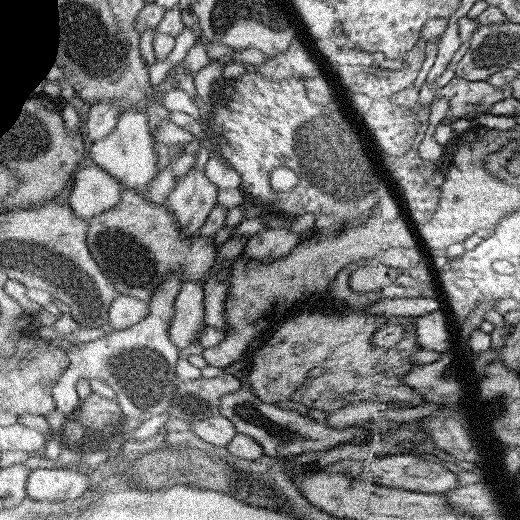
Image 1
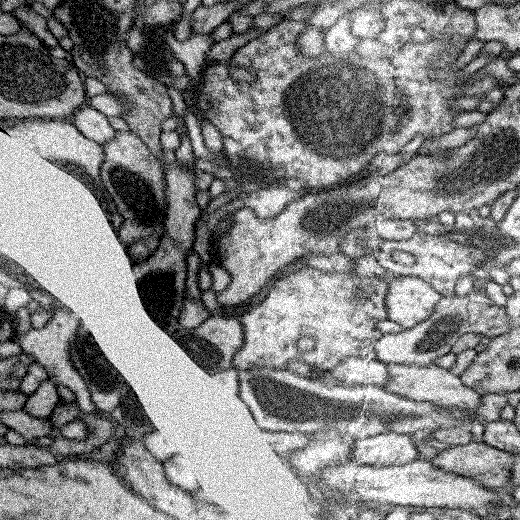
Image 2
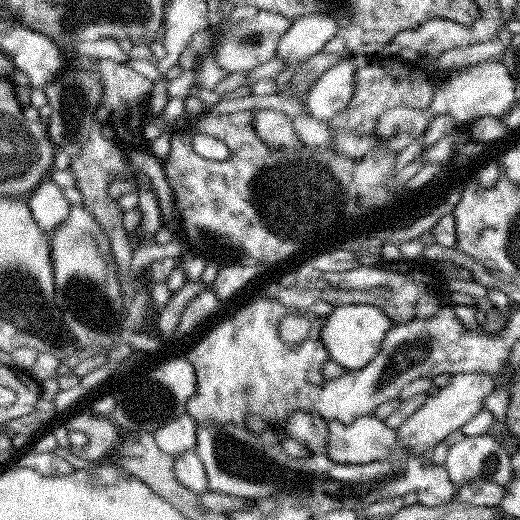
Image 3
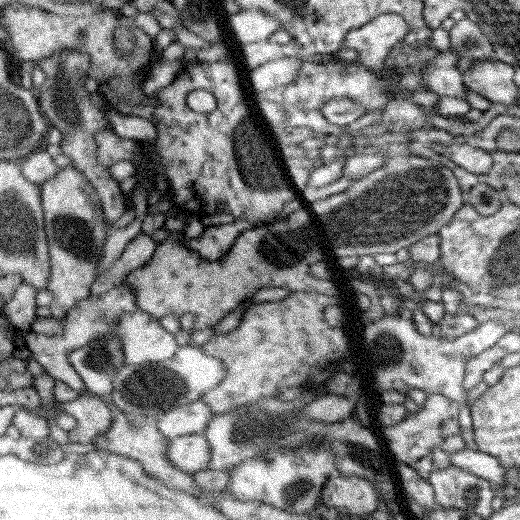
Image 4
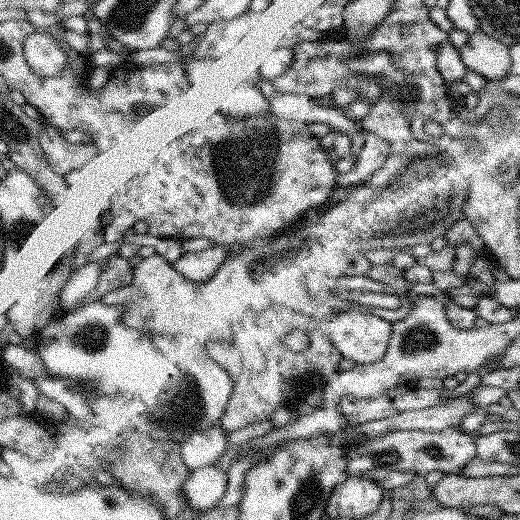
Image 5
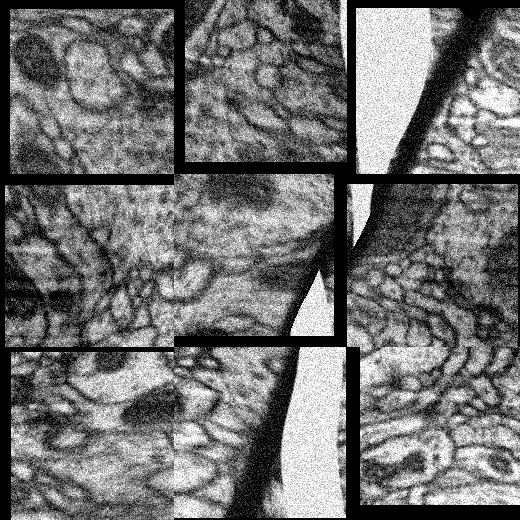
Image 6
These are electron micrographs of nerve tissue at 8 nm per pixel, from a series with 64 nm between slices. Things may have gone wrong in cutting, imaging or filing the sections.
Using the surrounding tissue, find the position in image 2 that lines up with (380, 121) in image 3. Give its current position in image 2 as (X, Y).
(419, 42)

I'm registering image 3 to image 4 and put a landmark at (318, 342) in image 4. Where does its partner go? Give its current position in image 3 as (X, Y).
(266, 365)

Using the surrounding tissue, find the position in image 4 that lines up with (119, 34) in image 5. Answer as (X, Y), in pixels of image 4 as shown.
(193, 24)

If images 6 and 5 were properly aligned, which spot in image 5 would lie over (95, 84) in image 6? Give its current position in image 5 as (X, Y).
(50, 62)

